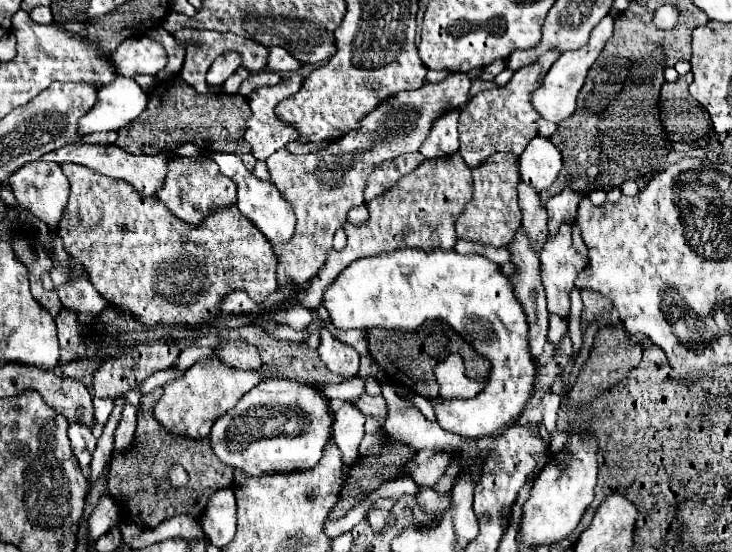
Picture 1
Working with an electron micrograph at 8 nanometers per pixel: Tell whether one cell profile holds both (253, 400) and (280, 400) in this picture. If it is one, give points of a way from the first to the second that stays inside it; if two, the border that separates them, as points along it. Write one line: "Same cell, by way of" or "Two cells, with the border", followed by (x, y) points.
Same cell, by way of (266, 398)

